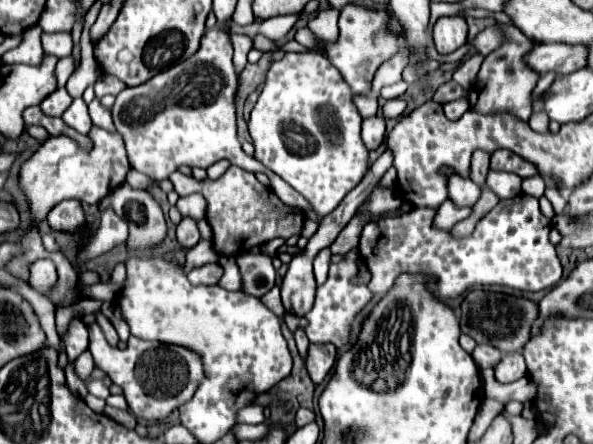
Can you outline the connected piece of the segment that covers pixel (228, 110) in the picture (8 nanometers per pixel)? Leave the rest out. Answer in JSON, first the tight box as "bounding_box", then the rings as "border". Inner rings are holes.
{"bounding_box":[110,20,266,180],"border":[[[226,20],[212,30],[206,30],[198,52],[192,54],[190,60],[184,60],[182,64],[176,64],[174,68],[160,72],[146,84],[124,88],[116,96],[116,102],[110,108],[110,112],[112,112],[112,120],[118,134],[124,138],[128,160],[134,170],[146,174],[152,180],[166,180],[180,164],[208,168],[210,164],[222,158],[230,160],[230,164],[240,166],[248,172],[266,170],[262,168],[262,164],[258,164],[258,160],[254,160],[252,156],[246,156],[236,136],[234,98],[236,98],[236,88],[238,88],[238,74],[232,64],[232,42],[230,42],[230,32],[228,32],[232,24],[234,24],[232,20]]]}

